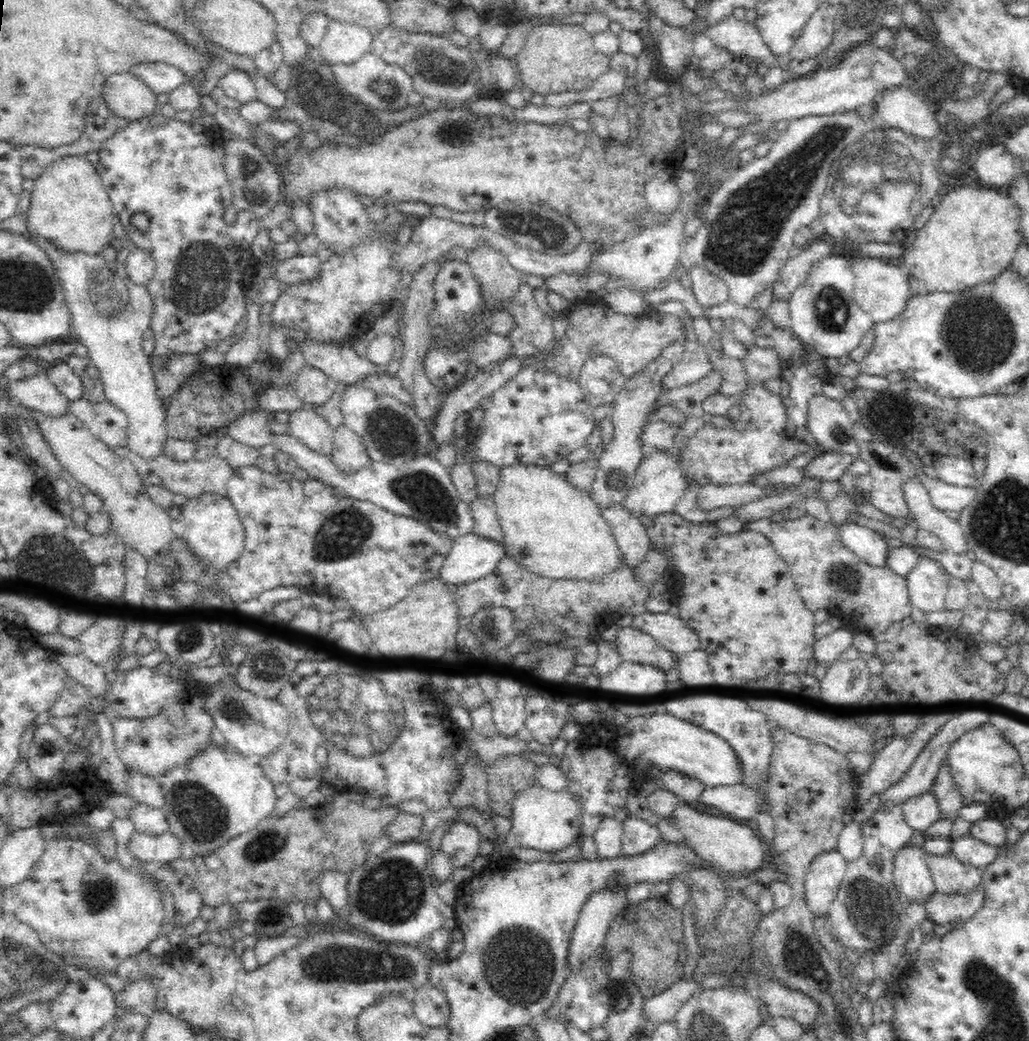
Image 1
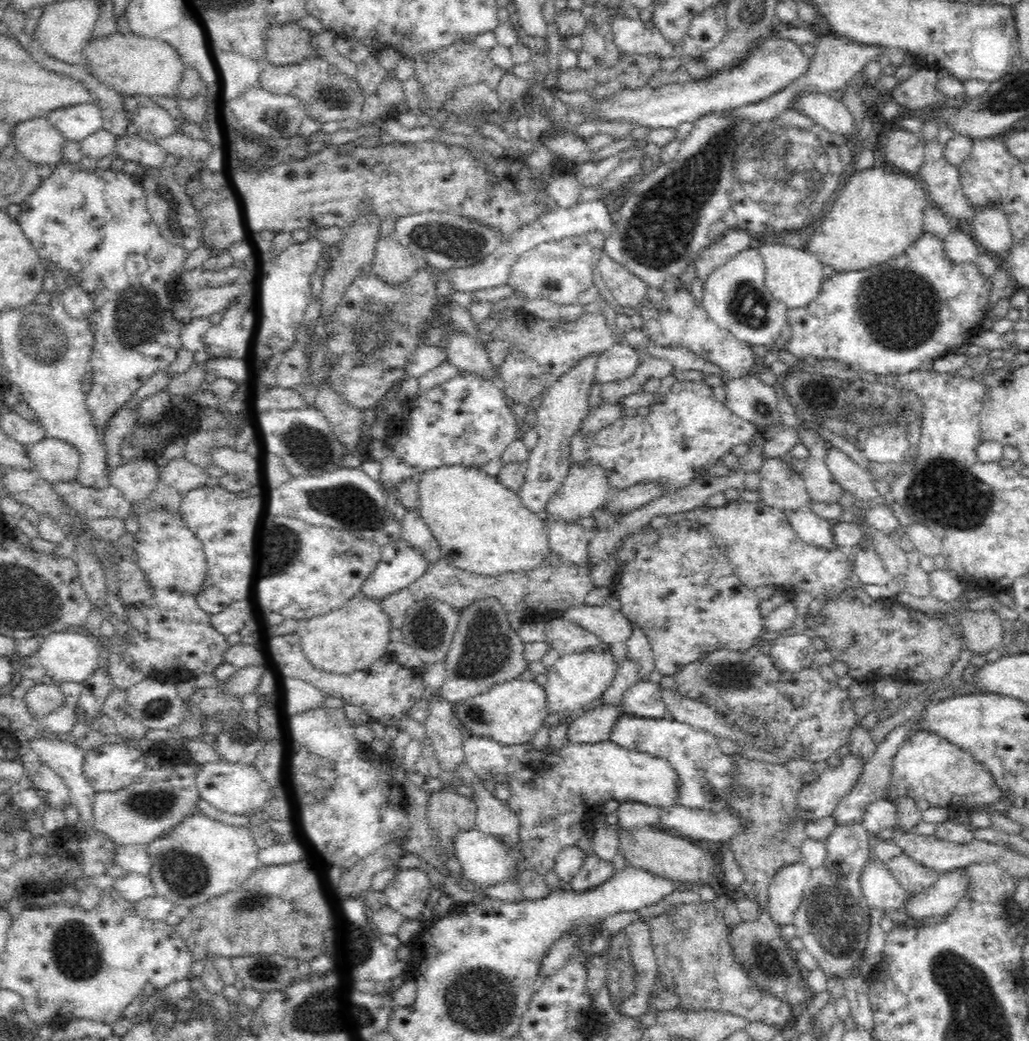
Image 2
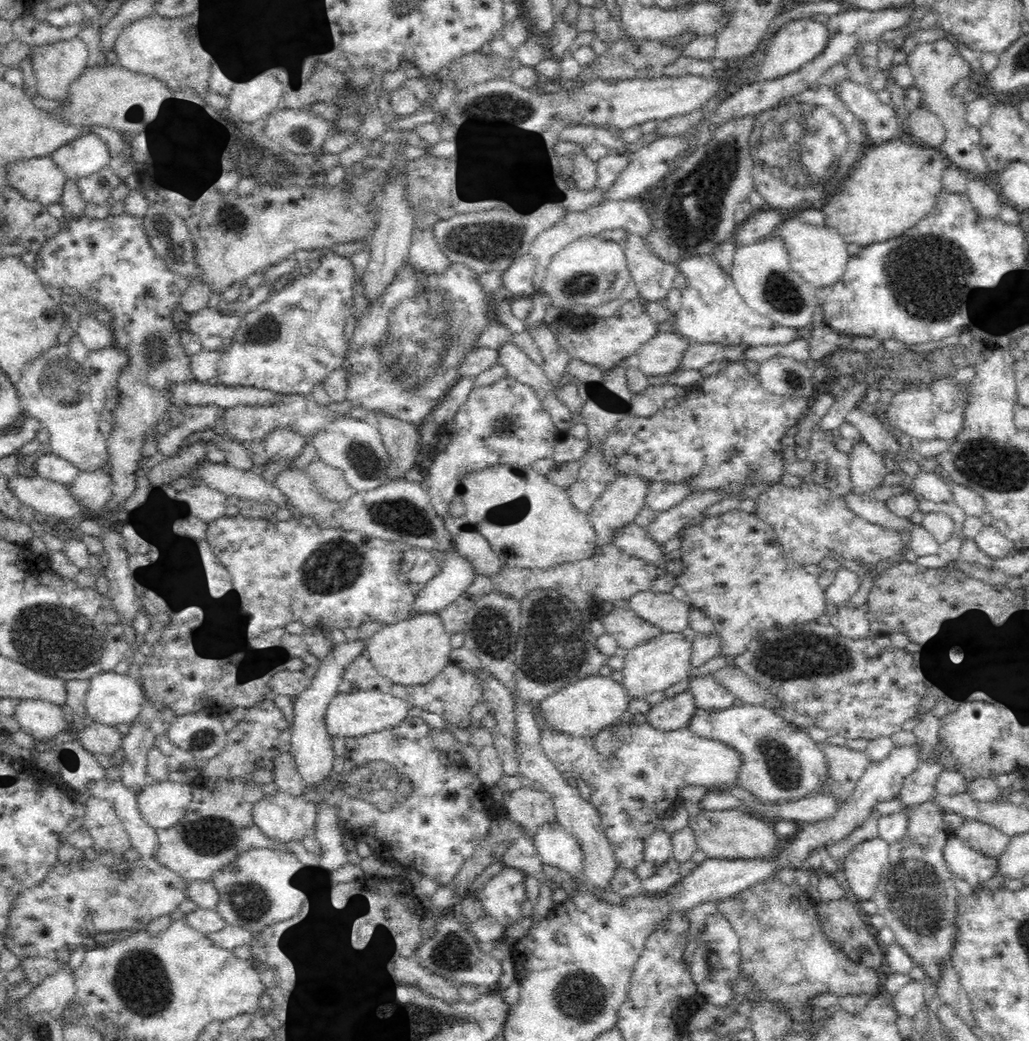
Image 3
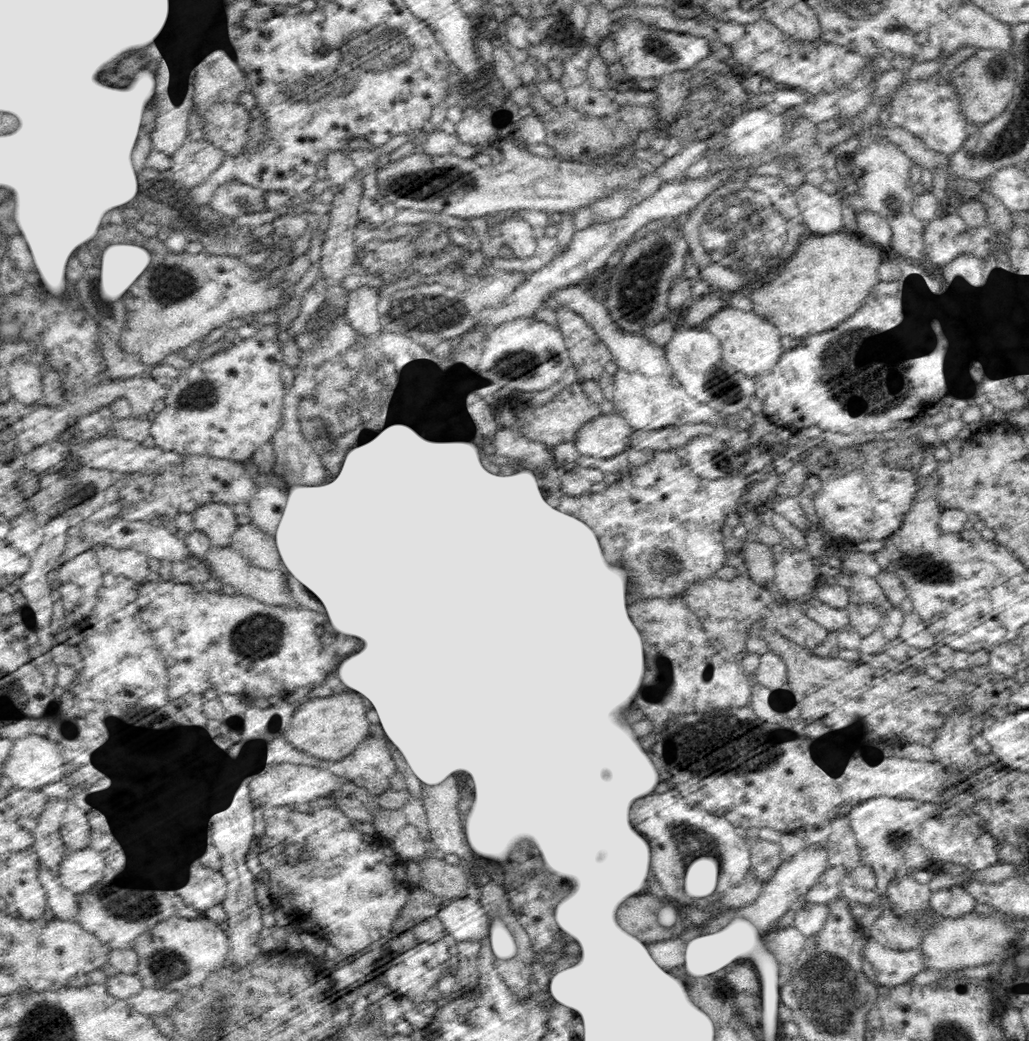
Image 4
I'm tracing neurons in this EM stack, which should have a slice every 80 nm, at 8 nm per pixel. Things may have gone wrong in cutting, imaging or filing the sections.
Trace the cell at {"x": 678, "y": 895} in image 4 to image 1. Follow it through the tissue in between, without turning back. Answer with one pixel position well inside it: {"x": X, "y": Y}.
{"x": 747, "y": 732}

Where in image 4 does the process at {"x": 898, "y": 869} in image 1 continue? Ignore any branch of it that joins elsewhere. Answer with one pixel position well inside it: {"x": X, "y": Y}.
{"x": 892, "y": 968}

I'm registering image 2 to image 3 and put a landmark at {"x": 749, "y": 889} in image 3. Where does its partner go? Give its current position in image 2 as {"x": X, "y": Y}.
{"x": 667, "y": 903}

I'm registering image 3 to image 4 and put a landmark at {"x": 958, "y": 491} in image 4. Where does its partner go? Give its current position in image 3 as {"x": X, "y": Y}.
{"x": 1026, "y": 392}

